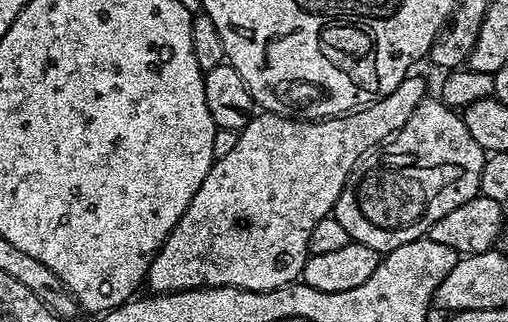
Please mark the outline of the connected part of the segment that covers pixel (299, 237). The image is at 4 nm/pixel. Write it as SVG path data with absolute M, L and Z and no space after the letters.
M409 76L402 80L402 84L398 84L398 88L394 88L394 92L390 92L390 96L386 96L377 102L372 102L369 106L362 106L359 110L351 111L352 115L354 115L354 126L346 126L348 122L343 122L343 120L342 124L340 124L340 117L338 116L338 124L334 126L336 130L328 132L326 136L292 136L292 132L280 132L278 138L276 138L272 134L266 134L264 130L252 130L250 127L239 131L234 148L230 148L230 153L227 156L222 156L213 161L206 180L202 180L202 188L198 188L198 192L194 192L194 200L190 200L186 212L180 217L178 224L164 241L163 248L156 253L156 258L148 269L147 289L152 289L149 291L153 295L158 295L176 294L179 290L198 290L205 286L229 286L239 290L276 290L280 286L295 283L303 275L304 263L310 257L308 241L310 240L310 232L314 232L314 224L318 220L329 217L335 211L338 196L344 191L344 186L347 184L348 179L351 178L357 162L365 154L377 149L381 144L396 135L404 127L406 120L410 120L414 108L418 108L418 104L425 101L425 98L423 80L415 78L415 76Z

